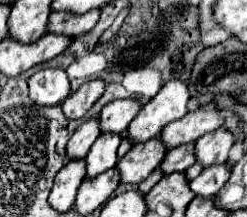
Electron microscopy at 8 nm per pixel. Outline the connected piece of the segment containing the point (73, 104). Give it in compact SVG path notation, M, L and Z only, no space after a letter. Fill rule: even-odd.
M101 79L83 83L75 93L71 93L71 95L61 103L61 109L63 109L65 117L67 117L69 121L85 117L85 113L93 107L93 103L103 95L103 89L105 89L105 83L103 83Z

